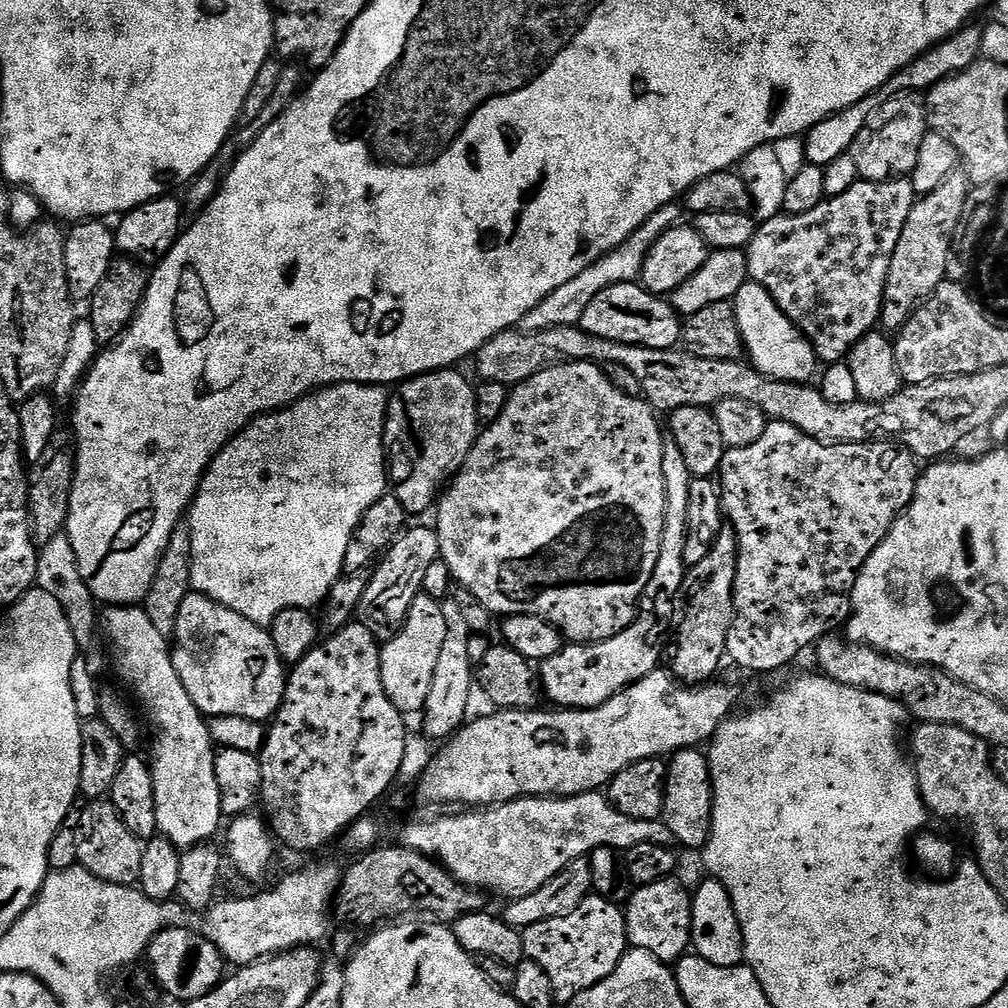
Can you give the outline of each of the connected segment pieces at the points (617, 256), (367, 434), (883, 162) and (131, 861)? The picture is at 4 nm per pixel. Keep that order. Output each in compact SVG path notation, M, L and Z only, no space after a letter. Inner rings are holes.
M679 203L667 204L662 206L662 210L658 210L658 214L650 214L650 218L646 218L646 222L642 222L642 226L638 226L638 230L634 230L634 234L630 238L626 238L626 242L622 242L622 246L618 246L610 254L598 258L598 262L594 262L594 266L588 266L586 270L582 270L582 274L578 274L578 278L570 278L570 282L558 286L558 290L554 290L554 294L546 294L546 298L542 298L539 306L530 310L530 314L526 314L526 318L522 318L522 322L518 326L519 331L541 332L547 328L575 328L579 325L582 314L586 314L586 306L590 306L591 300L597 294L602 294L602 290L615 284L637 283L642 266L646 262L646 254L650 254L650 246L654 246L654 242L658 242L658 238L662 238L662 234L666 234L668 228L677 227L681 223L680 208Z
M333 384L327 388L321 388L308 393L308 395L289 404L286 408L279 408L276 412L268 412L265 416L257 416L251 424L245 426L243 430L212 459L212 464L206 470L206 474L200 483L200 488L196 491L196 497L192 499L192 503L186 513L186 523L190 530L190 546L192 547L192 591L200 592L203 596L209 596L214 602L218 602L222 606L226 606L230 610L242 614L242 618L250 618L250 622L261 626L270 626L274 622L274 618L278 618L278 614L282 614L282 610L290 610L291 608L307 608L312 610L315 609L315 604L323 605L328 597L331 596L332 587L336 585L337 580L340 579L344 572L346 546L350 546L350 538L354 534L354 530L358 526L362 514L366 514L366 510L370 510L370 506L374 506L374 502L378 502L378 498L382 498L386 494L386 489L390 484L386 471L386 453L384 451L384 420L388 416L389 395L389 389L378 384Z
M901 94L887 100L862 126L862 134L854 138L851 156L858 166L860 179L870 182L886 182L911 177L914 166L918 166L918 150L922 138L930 131L928 109L908 94Z
M101 798L83 805L82 826L78 830L79 867L111 884L135 885L142 870L144 844L126 830L111 799Z

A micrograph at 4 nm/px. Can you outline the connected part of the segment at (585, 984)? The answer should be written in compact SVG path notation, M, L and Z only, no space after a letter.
M589 894L582 902L582 906L578 906L578 910L572 911L571 914L566 914L566 918L550 918L546 922L538 922L523 929L522 935L525 957L538 962L538 966L546 970L554 986L554 998L560 1006L567 1006L574 998L578 998L578 994L582 994L582 990L590 990L590 986L607 978L630 948L624 908L595 894Z

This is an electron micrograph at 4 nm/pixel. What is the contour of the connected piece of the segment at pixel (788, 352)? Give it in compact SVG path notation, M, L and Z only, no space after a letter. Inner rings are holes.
M751 282L744 284L742 290L738 290L734 307L740 338L752 367L764 376L791 384L811 381L817 375L818 361L811 342L792 325L786 314L782 314L782 310L778 310L767 290Z

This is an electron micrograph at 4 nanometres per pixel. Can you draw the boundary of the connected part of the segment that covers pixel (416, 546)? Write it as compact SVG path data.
M435 527L411 528L400 533L399 538L392 543L392 547L375 565L374 571L368 577L366 594L362 594L362 602L356 610L355 619L362 626L366 626L370 634L374 634L377 642L387 642L396 637L400 625L408 617L414 598L421 595L426 570L434 561L440 559Z

